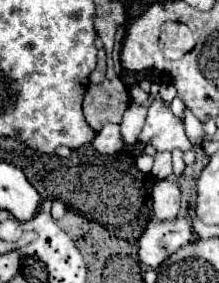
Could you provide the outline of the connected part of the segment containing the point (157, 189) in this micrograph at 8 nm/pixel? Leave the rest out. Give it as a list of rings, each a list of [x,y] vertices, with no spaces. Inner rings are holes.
[[[170,179],[156,181],[152,189],[152,199],[154,199],[154,215],[158,221],[172,221],[178,217],[180,189],[174,181]]]

